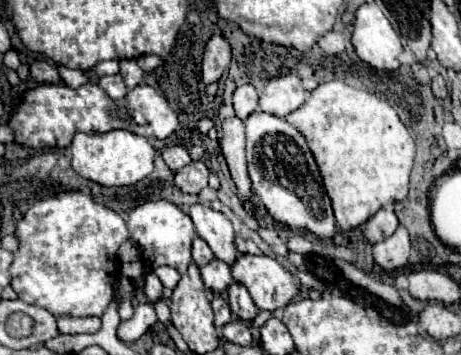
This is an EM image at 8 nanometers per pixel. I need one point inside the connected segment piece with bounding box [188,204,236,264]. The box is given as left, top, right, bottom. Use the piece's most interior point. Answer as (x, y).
(213, 227)

